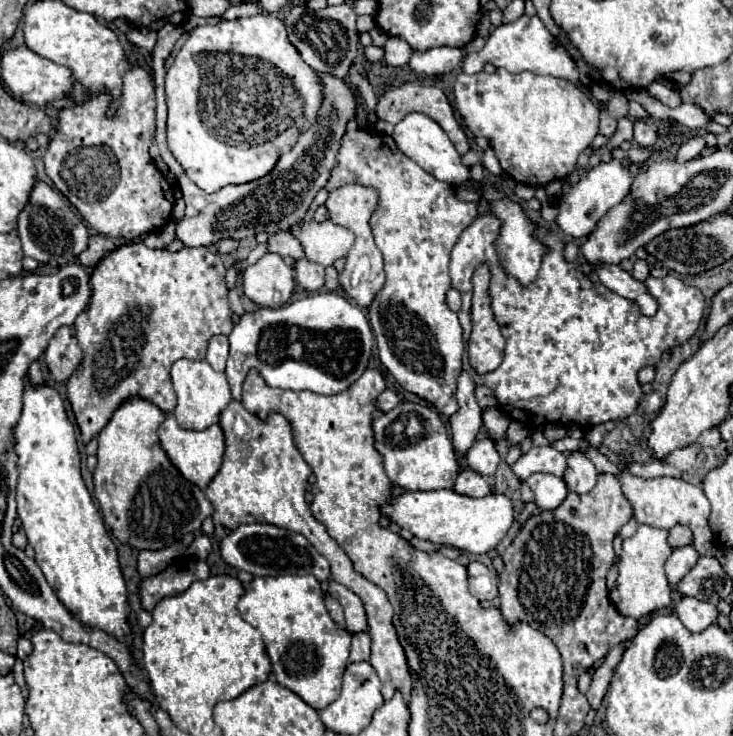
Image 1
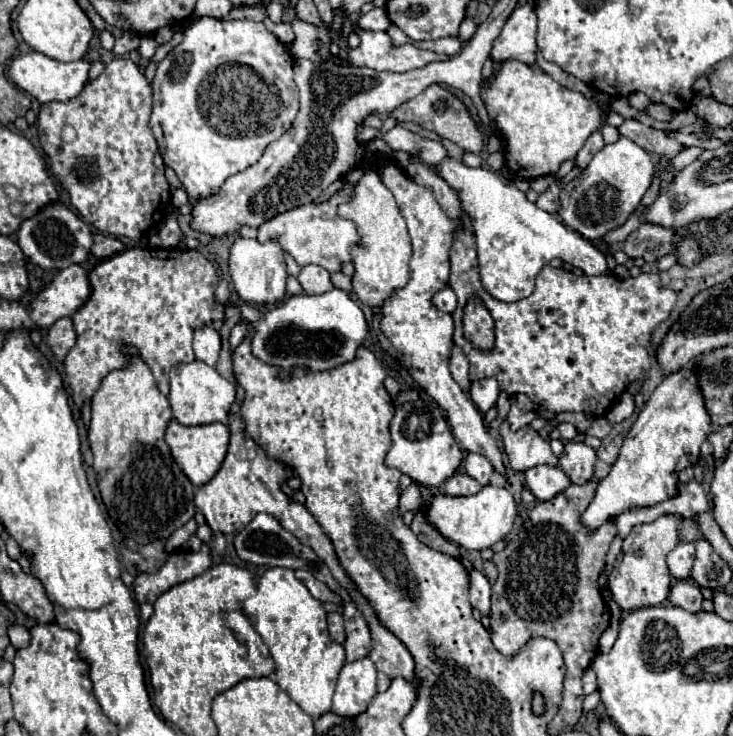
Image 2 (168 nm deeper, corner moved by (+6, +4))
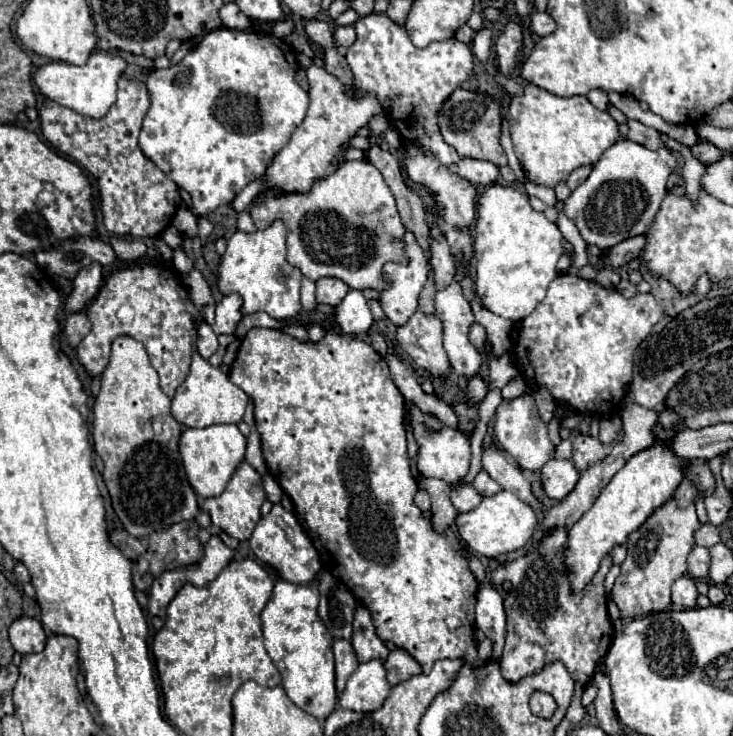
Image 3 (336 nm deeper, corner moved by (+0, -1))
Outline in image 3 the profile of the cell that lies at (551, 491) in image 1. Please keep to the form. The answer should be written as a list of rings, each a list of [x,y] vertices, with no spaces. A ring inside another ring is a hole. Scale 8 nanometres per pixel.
[[[550,459],[542,467],[542,485],[550,499],[562,501],[576,487],[576,467],[572,461]]]

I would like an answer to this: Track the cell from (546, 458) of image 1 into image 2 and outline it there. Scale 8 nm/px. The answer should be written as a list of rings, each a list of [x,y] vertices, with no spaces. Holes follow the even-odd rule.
[[[506,422],[500,426],[500,434],[504,440],[504,452],[510,460],[510,466],[514,470],[528,470],[538,464],[546,466],[558,466],[558,458],[550,450],[550,444],[538,436],[536,430],[530,426],[520,428],[518,432],[512,432]]]

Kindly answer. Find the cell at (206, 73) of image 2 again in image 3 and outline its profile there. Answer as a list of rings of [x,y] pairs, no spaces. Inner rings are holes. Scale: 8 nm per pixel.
[[[220,27],[206,33],[178,65],[156,69],[148,75],[150,109],[140,131],[140,151],[180,189],[188,191],[196,215],[208,215],[216,207],[232,203],[250,181],[262,177],[274,155],[304,121],[308,93],[294,77],[296,63],[296,51],[278,37]]]

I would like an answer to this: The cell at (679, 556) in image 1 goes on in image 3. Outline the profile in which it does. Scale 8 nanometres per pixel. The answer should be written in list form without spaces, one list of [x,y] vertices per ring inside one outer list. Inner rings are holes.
[[[694,547],[692,553],[688,555],[688,575],[702,579],[708,577],[710,569],[710,553],[706,547]]]

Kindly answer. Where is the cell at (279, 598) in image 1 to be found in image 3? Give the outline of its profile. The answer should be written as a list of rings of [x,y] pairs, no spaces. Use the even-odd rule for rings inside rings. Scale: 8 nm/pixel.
[[[318,577],[308,585],[276,581],[272,599],[262,611],[264,645],[274,665],[282,675],[282,687],[286,695],[316,719],[326,719],[336,709],[334,687],[334,653],[332,639],[318,619]]]

